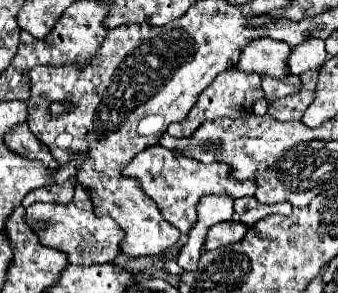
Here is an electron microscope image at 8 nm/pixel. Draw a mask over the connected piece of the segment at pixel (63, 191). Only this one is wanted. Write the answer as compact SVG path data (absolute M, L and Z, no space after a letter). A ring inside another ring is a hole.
M65 181L63 185L47 185L37 191L31 191L29 197L23 199L23 207L27 209L29 205L37 201L47 201L47 203L69 203L73 199L73 183Z

